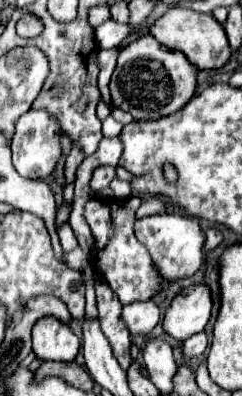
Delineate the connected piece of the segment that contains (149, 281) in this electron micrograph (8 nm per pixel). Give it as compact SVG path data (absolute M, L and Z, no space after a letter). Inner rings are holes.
M131 195L125 201L125 205L121 201L103 203L97 197L91 197L85 203L85 213L83 213L95 240L91 250L94 268L107 281L107 285L119 295L122 305L149 300L169 287L169 283L165 283L163 277L159 277L159 271L155 271L147 249L137 241L133 233L133 223L137 219L135 211L141 203L143 203L143 197L139 195ZM115 203L117 203L117 209L113 211L111 205Z

